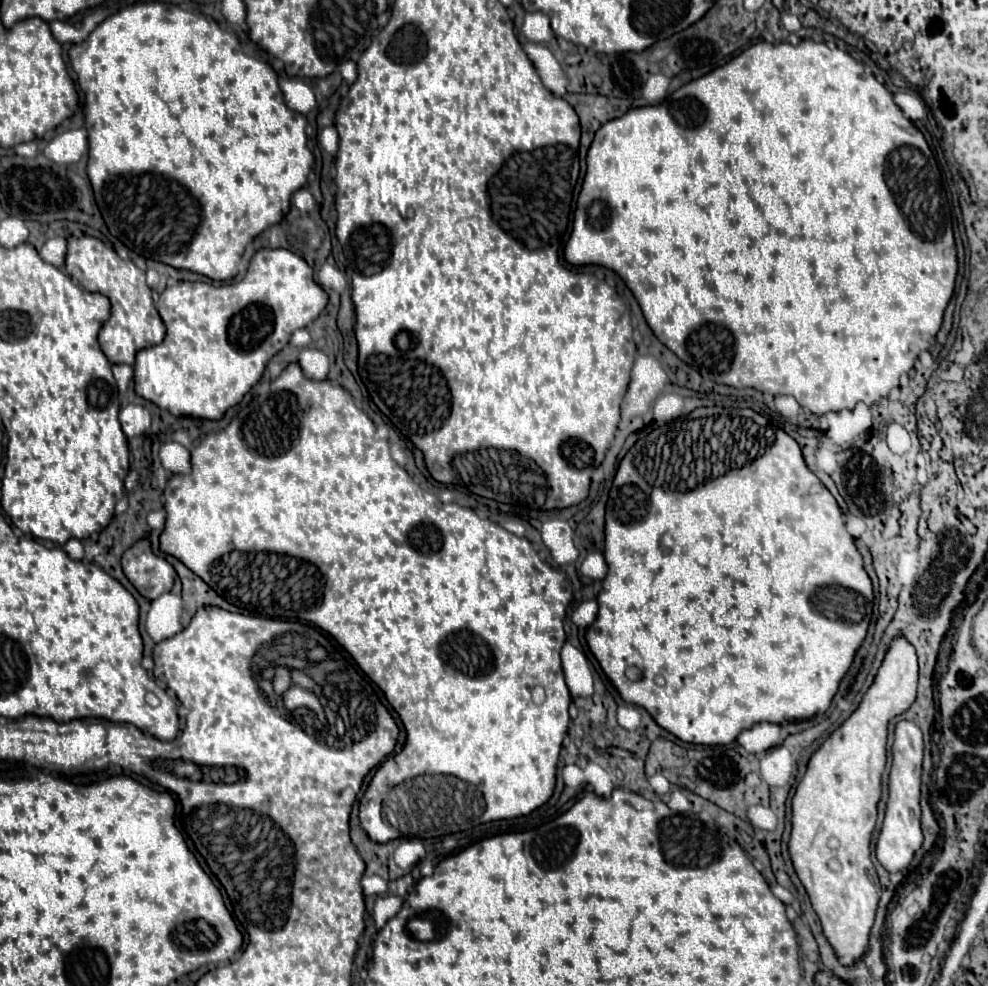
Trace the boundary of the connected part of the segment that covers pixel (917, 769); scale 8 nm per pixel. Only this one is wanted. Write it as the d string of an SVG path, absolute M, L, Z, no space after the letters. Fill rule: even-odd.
M900 720L894 728L894 744L892 744L892 768L888 778L888 802L884 824L876 842L876 858L890 872L904 870L914 852L922 846L922 830L920 830L920 774L922 774L922 730L912 720Z

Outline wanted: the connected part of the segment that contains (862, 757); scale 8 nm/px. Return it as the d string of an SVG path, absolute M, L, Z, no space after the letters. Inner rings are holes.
M898 634L888 644L886 656L878 668L878 674L864 694L860 706L822 742L822 746L810 756L806 774L802 776L796 794L792 798L792 836L788 842L794 870L804 884L812 908L820 916L824 936L832 944L842 964L852 964L866 952L868 932L874 922L876 904L880 898L878 876L870 860L870 836L876 826L876 806L880 800L880 778L886 764L886 736L890 718L902 714L916 698L918 682L918 656L914 646L904 634Z

